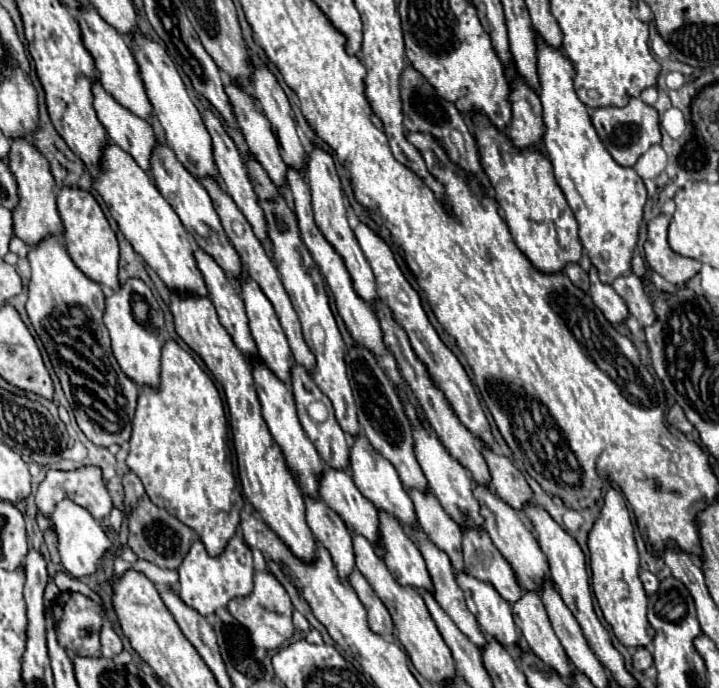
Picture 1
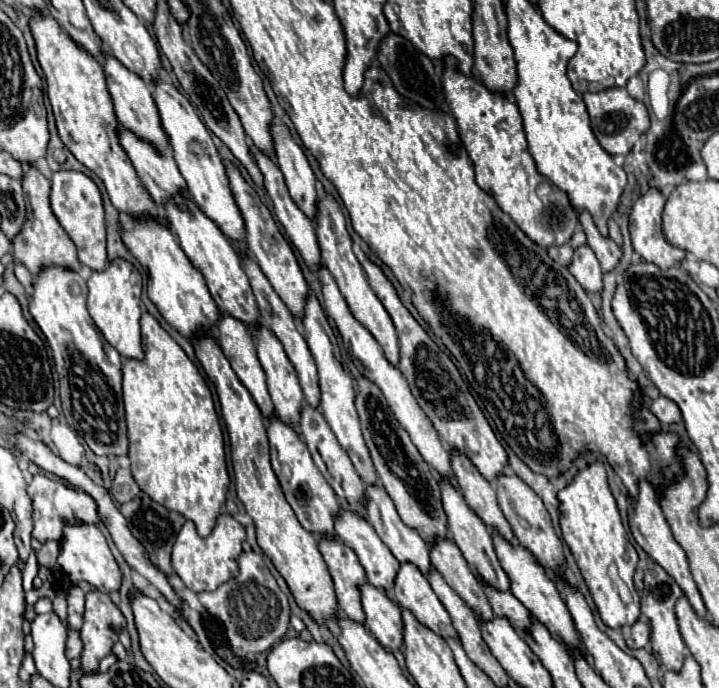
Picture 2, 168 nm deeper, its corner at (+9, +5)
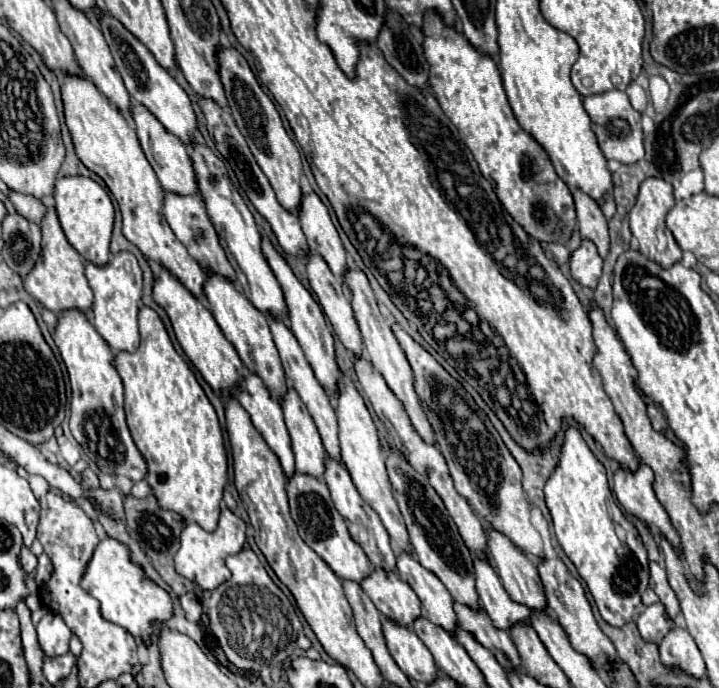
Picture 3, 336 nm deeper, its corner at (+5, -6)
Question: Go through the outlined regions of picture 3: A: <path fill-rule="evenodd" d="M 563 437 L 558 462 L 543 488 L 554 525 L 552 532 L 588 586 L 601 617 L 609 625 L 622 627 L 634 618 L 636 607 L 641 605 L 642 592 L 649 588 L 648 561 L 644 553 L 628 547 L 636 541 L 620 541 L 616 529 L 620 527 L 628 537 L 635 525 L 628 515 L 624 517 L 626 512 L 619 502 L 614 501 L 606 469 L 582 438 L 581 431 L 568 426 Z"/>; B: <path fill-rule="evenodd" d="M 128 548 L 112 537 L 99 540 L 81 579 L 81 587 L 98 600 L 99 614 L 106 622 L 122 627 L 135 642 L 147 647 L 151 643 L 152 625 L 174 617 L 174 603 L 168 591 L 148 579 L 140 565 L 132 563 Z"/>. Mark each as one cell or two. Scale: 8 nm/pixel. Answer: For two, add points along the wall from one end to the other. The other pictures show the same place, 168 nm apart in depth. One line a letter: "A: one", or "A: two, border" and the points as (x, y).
A: one
B: one

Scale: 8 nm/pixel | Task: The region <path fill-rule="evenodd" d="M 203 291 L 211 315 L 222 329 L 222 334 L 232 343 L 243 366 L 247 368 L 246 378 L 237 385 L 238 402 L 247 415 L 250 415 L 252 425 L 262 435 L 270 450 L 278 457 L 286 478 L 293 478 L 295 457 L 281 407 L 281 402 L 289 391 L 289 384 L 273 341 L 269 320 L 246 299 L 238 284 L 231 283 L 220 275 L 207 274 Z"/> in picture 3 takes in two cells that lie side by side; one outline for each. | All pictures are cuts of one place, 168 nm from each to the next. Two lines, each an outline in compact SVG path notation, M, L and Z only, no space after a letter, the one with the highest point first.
M207 274L207 281L203 287L206 305L211 315L222 329L222 334L232 343L236 353L240 356L243 366L248 373L258 375L275 402L282 402L289 391L284 368L280 360L278 349L274 344L269 320L242 293L238 284L223 279L220 275Z
M248 373L244 381L237 385L237 399L247 415L250 415L252 425L262 435L270 450L278 457L286 478L293 478L295 475L295 457L290 434L288 434L288 428L285 425L281 402L275 402L275 399L271 399L270 393L266 387L263 387L258 375L254 375L254 373Z

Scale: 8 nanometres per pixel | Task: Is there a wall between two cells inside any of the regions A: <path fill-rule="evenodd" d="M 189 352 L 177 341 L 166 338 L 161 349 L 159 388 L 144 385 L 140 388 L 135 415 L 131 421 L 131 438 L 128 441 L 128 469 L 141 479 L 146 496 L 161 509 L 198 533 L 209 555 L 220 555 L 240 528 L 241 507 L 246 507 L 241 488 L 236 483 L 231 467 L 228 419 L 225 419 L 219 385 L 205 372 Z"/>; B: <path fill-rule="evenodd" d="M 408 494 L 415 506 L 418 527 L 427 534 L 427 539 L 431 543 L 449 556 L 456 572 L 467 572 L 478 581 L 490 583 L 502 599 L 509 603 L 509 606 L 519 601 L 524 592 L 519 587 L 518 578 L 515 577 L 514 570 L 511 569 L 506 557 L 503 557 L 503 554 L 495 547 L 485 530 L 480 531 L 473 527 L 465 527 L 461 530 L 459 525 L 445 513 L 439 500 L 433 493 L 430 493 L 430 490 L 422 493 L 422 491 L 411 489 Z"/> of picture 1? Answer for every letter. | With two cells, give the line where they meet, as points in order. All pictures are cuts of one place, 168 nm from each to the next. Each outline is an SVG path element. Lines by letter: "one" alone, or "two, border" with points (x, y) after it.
A: one
B: two, border (464, 530), (461, 548), (466, 571)

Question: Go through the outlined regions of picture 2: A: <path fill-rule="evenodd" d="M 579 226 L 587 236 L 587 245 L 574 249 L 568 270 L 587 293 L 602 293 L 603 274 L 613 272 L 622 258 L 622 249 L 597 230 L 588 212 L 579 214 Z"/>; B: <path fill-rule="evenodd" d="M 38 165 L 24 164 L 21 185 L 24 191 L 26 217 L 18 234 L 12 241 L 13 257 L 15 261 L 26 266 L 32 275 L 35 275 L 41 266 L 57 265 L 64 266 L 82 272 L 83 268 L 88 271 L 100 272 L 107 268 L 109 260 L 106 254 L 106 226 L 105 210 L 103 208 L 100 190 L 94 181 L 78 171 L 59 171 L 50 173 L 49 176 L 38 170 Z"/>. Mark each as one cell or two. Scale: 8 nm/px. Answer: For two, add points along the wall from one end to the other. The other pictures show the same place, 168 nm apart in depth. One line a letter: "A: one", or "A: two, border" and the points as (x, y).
A: two, border (587, 244), (596, 259), (603, 273)
B: two, border (49, 175), (50, 191), (48, 198), (51, 211), (74, 244), (76, 257), (82, 268)

